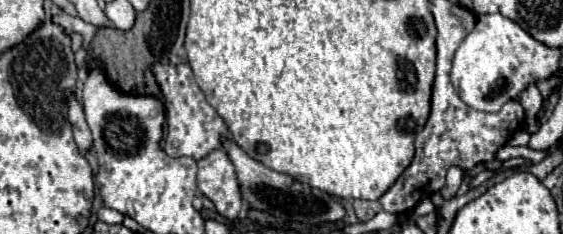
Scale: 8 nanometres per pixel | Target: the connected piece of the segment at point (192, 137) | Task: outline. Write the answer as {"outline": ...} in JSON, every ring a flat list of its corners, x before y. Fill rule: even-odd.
{"outline":[[155,63,153,65,155,79,165,95,167,103,167,137,163,141,163,149,169,157,193,157,201,161,211,151,223,147,223,137,231,139,231,133,219,113,207,103,203,91,197,87,193,79,193,71,189,65,179,65,179,71,171,65]]}

